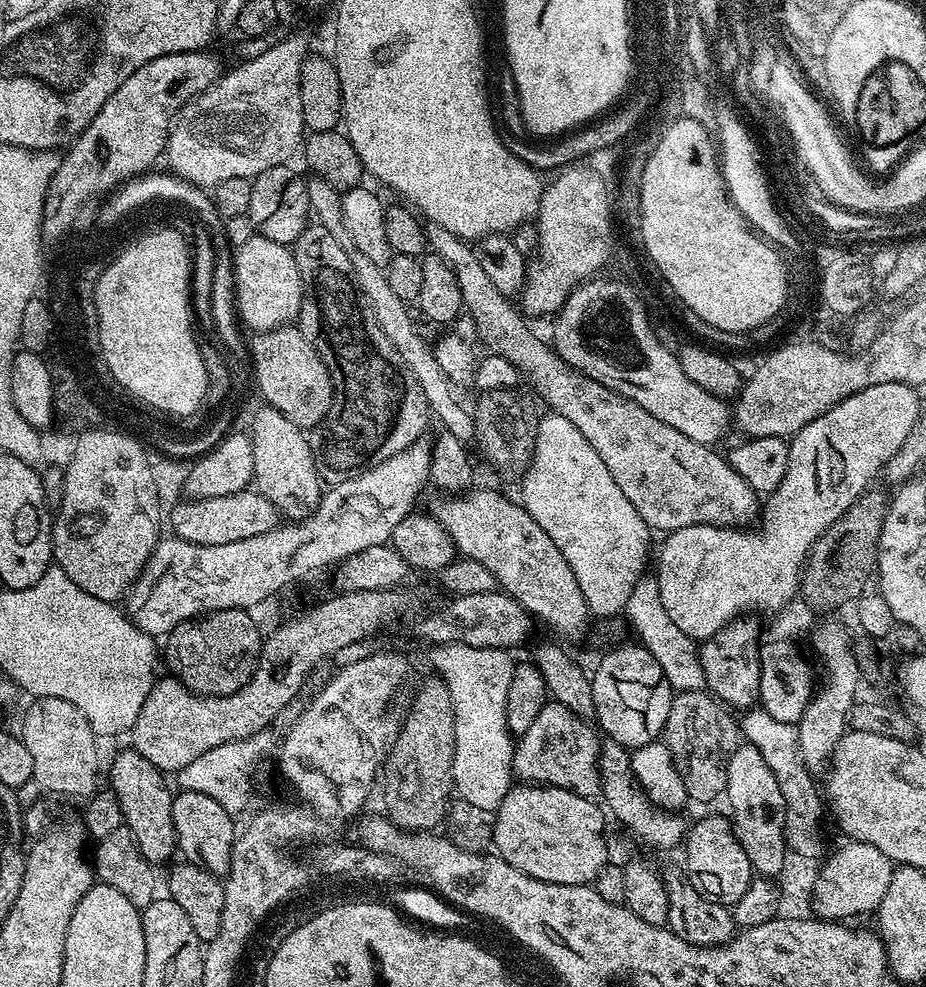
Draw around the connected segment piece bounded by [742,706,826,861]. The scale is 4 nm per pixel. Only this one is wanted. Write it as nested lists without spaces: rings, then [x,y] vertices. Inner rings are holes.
[[[756,706],[745,711],[742,716],[742,736],[747,743],[753,744],[770,763],[771,769],[778,774],[788,772],[788,780],[782,780],[778,787],[782,789],[782,802],[786,802],[784,819],[784,837],[789,849],[797,851],[803,857],[819,861],[825,855],[824,836],[820,833],[820,819],[826,816],[826,806],[822,796],[816,793],[817,777],[804,765],[800,749],[800,729],[790,722],[776,723],[763,707]],[[744,716],[744,720],[743,720]],[[772,728],[772,729],[771,729]],[[824,852],[824,853],[823,853]]]

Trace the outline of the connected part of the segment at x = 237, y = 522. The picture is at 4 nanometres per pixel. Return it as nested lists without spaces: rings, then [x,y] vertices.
[[[245,490],[238,494],[226,494],[218,498],[202,498],[194,500],[185,499],[185,504],[180,504],[172,512],[172,528],[179,539],[191,544],[201,544],[202,546],[222,546],[226,542],[242,542],[246,538],[254,538],[274,530],[281,523],[282,516],[276,505],[268,501],[260,492],[255,490]]]

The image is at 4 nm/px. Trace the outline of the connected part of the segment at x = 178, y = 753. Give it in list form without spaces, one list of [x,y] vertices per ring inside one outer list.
[[[161,677],[143,703],[128,738],[131,738],[131,747],[156,769],[165,774],[182,772],[222,744],[245,740],[269,729],[269,725],[298,697],[266,678],[251,677],[242,690],[232,695],[201,698],[176,677]]]

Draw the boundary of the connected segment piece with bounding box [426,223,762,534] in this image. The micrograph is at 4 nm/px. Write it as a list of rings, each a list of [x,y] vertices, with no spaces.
[[[433,223],[427,225],[426,231],[428,248],[435,255],[441,256],[454,270],[458,278],[458,290],[462,290],[464,308],[472,315],[472,320],[476,323],[476,332],[480,335],[481,342],[488,347],[487,351],[491,355],[506,358],[516,365],[519,375],[523,379],[525,376],[536,387],[535,395],[541,401],[544,399],[552,407],[549,409],[555,415],[564,416],[570,422],[574,422],[574,426],[578,426],[582,438],[586,438],[586,442],[594,446],[598,458],[606,462],[606,470],[610,470],[610,478],[618,482],[618,490],[626,494],[630,506],[638,510],[641,518],[648,523],[649,529],[656,531],[657,528],[660,534],[667,534],[677,532],[679,528],[699,524],[709,524],[719,528],[744,528],[751,525],[748,523],[752,519],[753,521],[757,519],[762,508],[761,501],[756,501],[759,500],[757,492],[748,485],[746,478],[742,478],[742,474],[732,469],[723,455],[719,456],[715,452],[717,450],[715,447],[694,442],[694,438],[686,438],[686,434],[674,430],[674,426],[666,426],[666,422],[658,422],[658,418],[654,418],[650,410],[642,410],[638,402],[569,367],[564,363],[564,359],[556,355],[555,347],[547,339],[539,340],[524,325],[525,317],[518,311],[517,305],[490,282],[489,275],[482,270],[477,249],[469,241],[462,240],[450,230]]]

